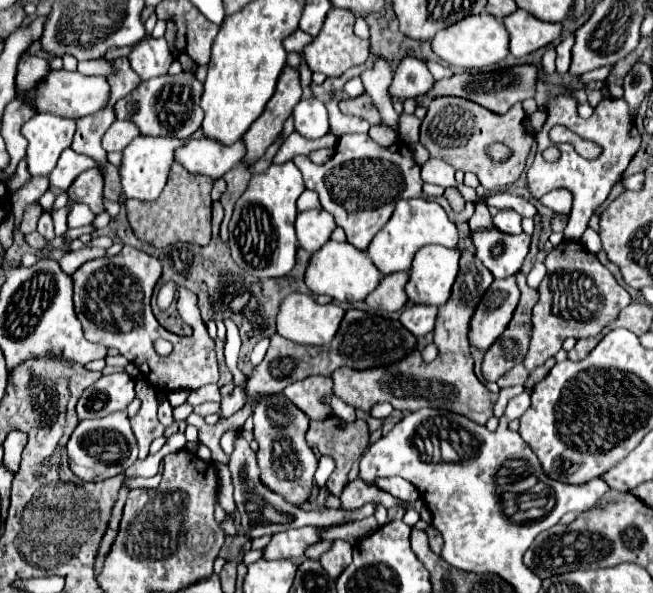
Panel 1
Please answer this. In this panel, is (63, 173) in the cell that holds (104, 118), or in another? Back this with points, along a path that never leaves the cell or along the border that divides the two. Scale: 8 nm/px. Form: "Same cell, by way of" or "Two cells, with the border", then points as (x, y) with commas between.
Two cells, with the border (69, 148), (72, 149), (75, 153), (83, 154), (84, 156), (90, 157), (91, 161), (94, 161), (96, 166)

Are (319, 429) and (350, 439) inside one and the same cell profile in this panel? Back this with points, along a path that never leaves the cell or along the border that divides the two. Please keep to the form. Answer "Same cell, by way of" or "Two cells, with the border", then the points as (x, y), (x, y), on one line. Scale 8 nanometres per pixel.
Same cell, by way of (335, 433)

